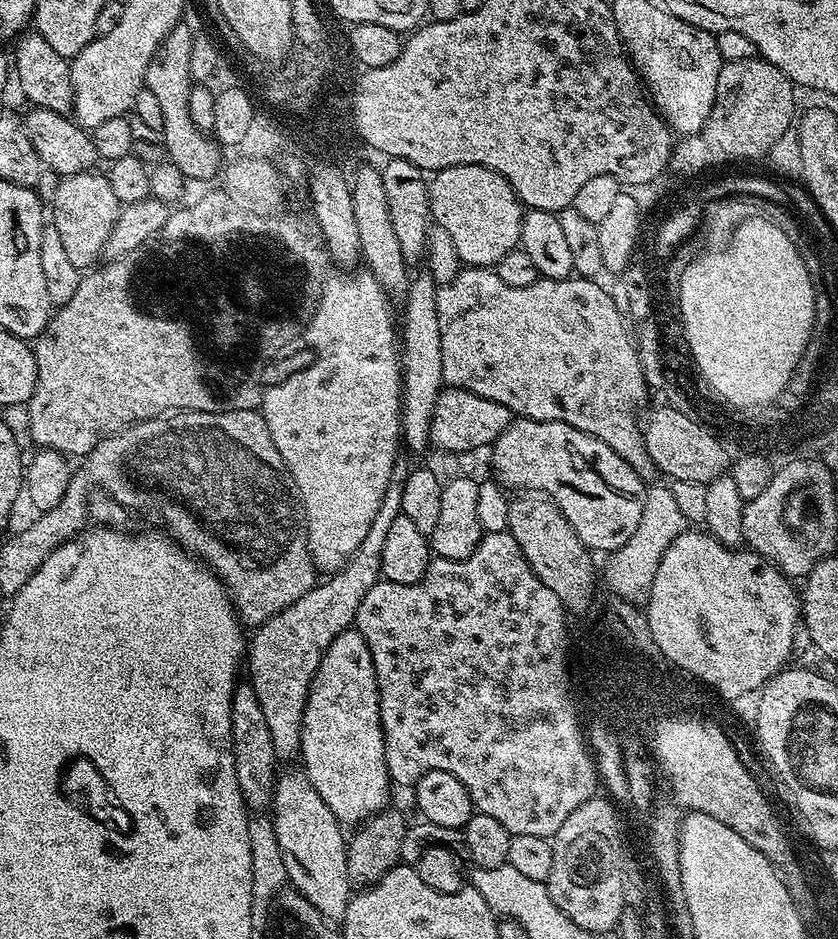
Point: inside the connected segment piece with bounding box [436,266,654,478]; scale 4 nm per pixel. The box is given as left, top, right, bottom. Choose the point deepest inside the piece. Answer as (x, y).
(559, 350)

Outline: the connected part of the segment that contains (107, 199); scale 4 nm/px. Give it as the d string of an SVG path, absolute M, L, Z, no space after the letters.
M93 170L63 177L50 205L51 227L58 230L70 262L81 270L91 269L97 263L95 260L104 256L106 238L110 238L110 230L114 230L114 222L118 222L122 207L107 175L100 173L99 176L98 173Z

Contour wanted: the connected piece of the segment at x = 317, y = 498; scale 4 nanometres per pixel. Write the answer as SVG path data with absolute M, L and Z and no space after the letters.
M352 270L347 274L329 275L320 301L317 313L307 321L306 336L314 342L312 364L303 365L296 374L291 374L278 386L267 389L264 394L262 411L264 421L270 430L270 438L274 438L274 446L278 446L278 454L282 454L282 462L292 475L297 490L300 491L300 503L304 506L304 523L308 529L308 552L312 562L321 573L331 574L340 569L351 558L354 550L362 546L366 538L366 530L370 530L370 522L374 514L378 514L378 506L382 506L382 498L386 494L386 486L390 482L390 470L394 470L394 462L398 455L400 435L400 348L398 347L398 320L392 317L393 301L382 290L379 282L367 270Z

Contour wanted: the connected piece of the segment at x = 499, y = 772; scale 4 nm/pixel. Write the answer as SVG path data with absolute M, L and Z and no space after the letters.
M506 530L500 532L485 531L481 535L476 549L470 558L461 560L429 559L426 574L413 584L390 582L381 578L377 584L366 590L362 606L356 611L355 631L362 634L374 662L374 674L378 682L380 695L380 725L384 731L384 757L388 767L388 778L393 785L415 785L430 770L446 770L466 786L476 812L490 814L497 822L502 822L512 835L534 834L535 836L553 837L558 826L582 806L582 802L597 795L598 777L588 764L580 745L580 736L576 728L576 719L569 704L567 688L564 688L564 628L568 625L566 609L558 594L546 586L534 574L526 562L518 542Z

